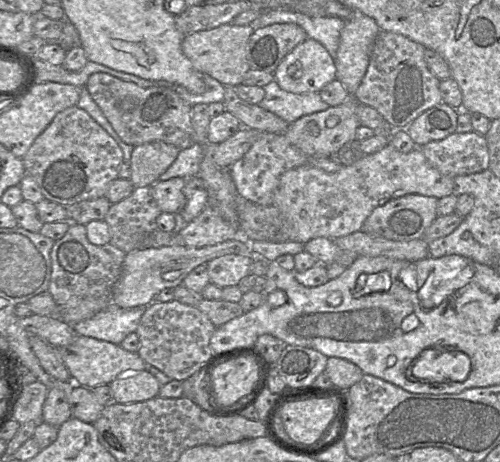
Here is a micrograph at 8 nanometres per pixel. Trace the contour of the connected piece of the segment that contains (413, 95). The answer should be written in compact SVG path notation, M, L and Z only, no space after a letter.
M380 31L372 47L366 74L353 95L358 103L378 111L394 130L405 130L423 112L442 103L440 80L427 66L425 49L401 34Z

